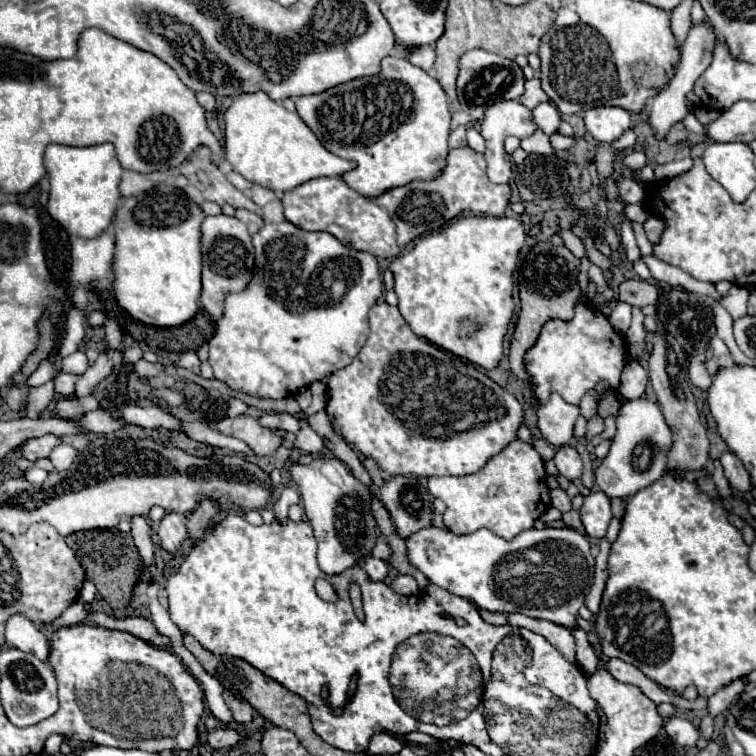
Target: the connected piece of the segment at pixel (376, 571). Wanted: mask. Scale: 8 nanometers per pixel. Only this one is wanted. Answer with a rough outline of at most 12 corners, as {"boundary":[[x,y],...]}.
{"boundary":[[366,559],[364,571],[374,583],[384,581],[386,561]]}

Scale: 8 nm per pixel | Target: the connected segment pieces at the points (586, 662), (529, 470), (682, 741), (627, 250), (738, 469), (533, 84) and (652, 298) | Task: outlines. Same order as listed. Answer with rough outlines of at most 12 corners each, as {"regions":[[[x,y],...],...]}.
{"regions":[[[572,627],[576,661],[584,673],[594,675],[600,659],[584,629]],[[522,439],[474,475],[430,477],[456,535],[502,539],[550,507],[544,461]],[[684,717],[665,723],[667,735],[678,745],[694,747],[700,733]],[[628,221],[620,225],[622,251],[628,263],[640,259],[634,231]],[[722,453],[730,487],[738,491],[750,489],[750,475],[734,453]],[[528,79],[518,99],[528,109],[542,103],[540,79]],[[640,279],[620,283],[618,299],[632,307],[656,303],[660,289]]]}

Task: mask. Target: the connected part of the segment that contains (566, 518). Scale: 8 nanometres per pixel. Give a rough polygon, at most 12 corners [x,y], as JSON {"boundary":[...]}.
{"boundary":[[570,509],[562,515],[568,527],[585,533],[578,511]]}

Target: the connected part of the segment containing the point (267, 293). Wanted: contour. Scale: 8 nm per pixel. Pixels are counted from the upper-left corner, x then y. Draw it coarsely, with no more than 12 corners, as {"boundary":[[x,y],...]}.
{"boundary":[[288,221],[254,235],[214,377],[284,399],[346,367],[374,255]]}

